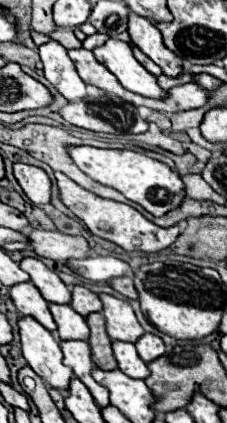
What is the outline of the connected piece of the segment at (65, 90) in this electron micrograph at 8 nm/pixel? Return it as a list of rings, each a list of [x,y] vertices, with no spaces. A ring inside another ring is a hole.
[[[55,39],[39,47],[39,55],[45,67],[43,73],[51,81],[51,85],[63,93],[69,101],[77,101],[87,97],[87,85],[81,81],[74,63],[67,50]]]

